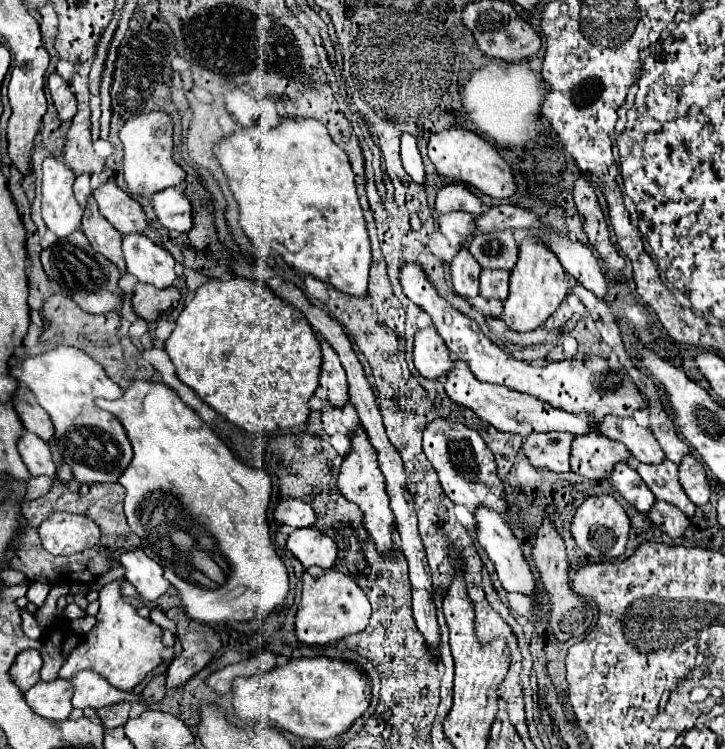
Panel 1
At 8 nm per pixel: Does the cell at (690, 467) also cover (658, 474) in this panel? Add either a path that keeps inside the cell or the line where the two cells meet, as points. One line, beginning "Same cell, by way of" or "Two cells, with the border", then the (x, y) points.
Two cells, with the border (679, 464), (680, 483), (690, 501), (697, 508)

